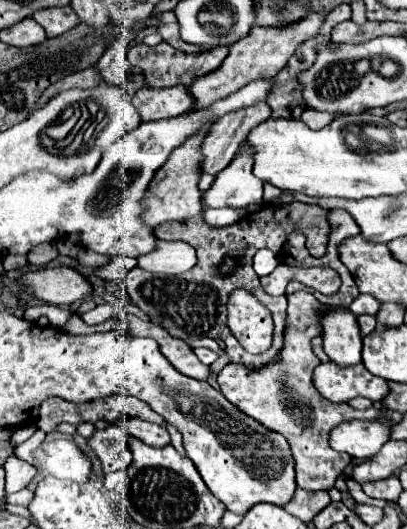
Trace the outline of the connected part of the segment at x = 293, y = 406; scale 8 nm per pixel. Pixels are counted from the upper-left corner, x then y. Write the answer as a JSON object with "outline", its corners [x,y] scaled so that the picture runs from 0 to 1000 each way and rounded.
{"outline":[[[727,550],[708,558],[708,607],[698,629],[698,660],[688,675],[634,701],[565,686],[536,705],[541,739],[570,766],[580,766],[609,788],[639,796],[639,803],[649,803],[654,811],[668,811],[703,826],[717,849],[717,864],[727,871],[727,917],[757,928],[816,924],[826,902],[840,898],[845,887],[860,879],[860,864],[850,856],[826,856],[806,841],[811,815],[845,796],[924,796],[939,792],[948,781],[948,773],[919,769],[870,781],[855,762],[816,762],[776,739],[767,724],[767,701],[776,690],[786,690],[786,682],[767,667],[762,645],[767,637],[791,633],[786,599],[806,584],[806,577],[781,573],[781,565],[771,565],[771,558],[757,550]]]}

